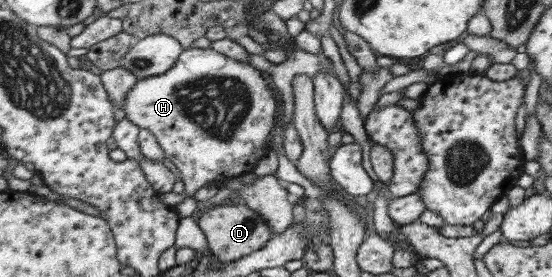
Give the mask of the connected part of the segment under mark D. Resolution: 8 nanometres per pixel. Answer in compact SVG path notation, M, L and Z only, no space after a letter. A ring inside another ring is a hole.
M245 203L213 207L197 220L209 240L210 251L222 261L237 261L260 251L274 237L272 227L262 218L262 215Z

